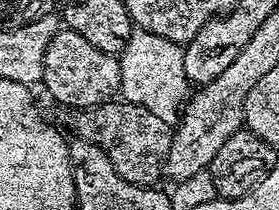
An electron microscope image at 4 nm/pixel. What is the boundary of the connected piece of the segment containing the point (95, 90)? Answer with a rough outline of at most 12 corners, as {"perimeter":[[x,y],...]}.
{"perimeter":[[60,29],[42,83],[58,103],[85,109],[119,90],[118,59]]}

